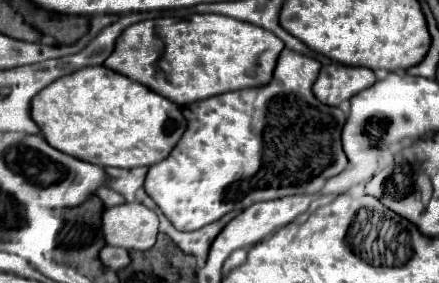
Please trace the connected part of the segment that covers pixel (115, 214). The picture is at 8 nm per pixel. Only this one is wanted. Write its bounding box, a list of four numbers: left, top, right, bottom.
[101,203,159,251]

